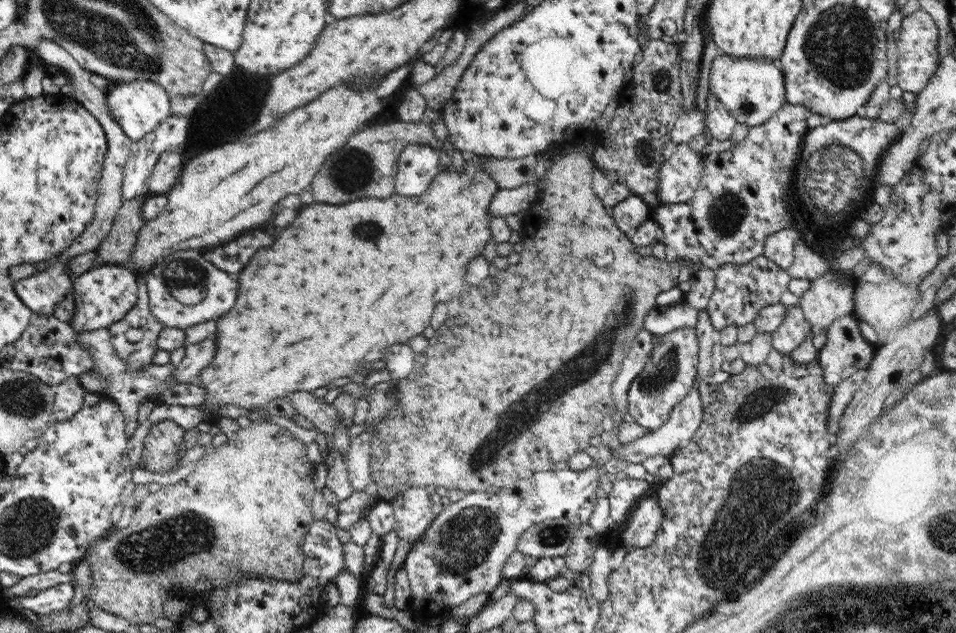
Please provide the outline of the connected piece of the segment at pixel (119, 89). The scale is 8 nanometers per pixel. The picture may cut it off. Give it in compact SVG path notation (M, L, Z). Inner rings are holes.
M133 80L128 83L116 84L107 92L107 104L110 113L121 130L136 142L150 134L171 115L171 101L168 91L152 80Z

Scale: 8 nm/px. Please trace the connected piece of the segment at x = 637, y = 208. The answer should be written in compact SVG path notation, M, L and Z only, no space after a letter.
M631 194L626 200L614 206L610 212L616 225L627 234L638 229L644 222L650 221L652 214L652 210L644 202L642 196L636 194Z

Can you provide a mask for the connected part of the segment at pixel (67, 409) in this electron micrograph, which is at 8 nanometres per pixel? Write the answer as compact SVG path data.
M71 376L55 386L54 417L62 422L72 418L84 406L84 394L86 394L80 379Z

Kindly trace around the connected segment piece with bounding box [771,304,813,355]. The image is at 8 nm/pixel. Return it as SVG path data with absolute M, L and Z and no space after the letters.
M800 304L787 307L782 324L771 334L772 347L783 355L790 355L804 342L810 330L813 327L806 320Z

